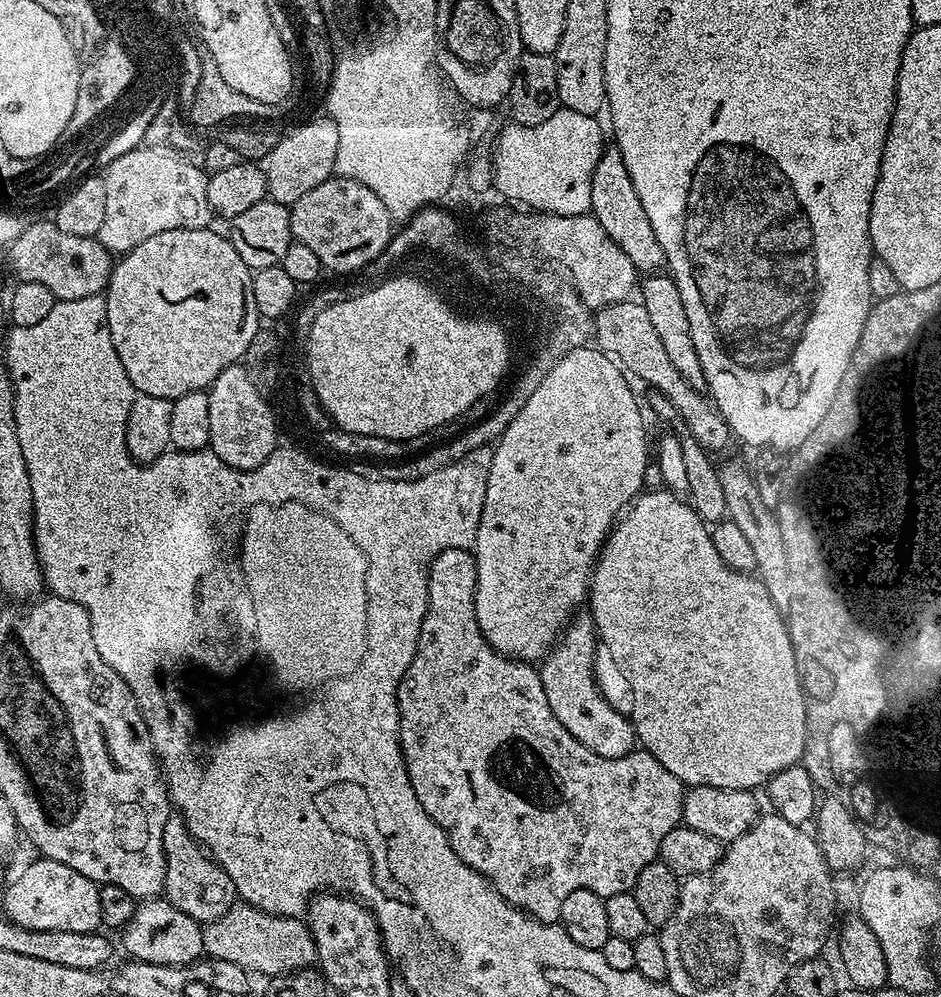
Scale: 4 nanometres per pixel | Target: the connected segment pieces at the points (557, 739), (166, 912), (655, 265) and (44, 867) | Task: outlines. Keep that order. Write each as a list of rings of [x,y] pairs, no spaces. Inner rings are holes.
[[[447,548],[439,552],[428,565],[426,575],[428,609],[416,653],[396,691],[396,705],[400,711],[400,749],[410,774],[410,786],[414,786],[418,802],[422,802],[422,810],[426,810],[426,814],[442,826],[453,850],[464,864],[486,877],[508,904],[527,912],[542,924],[559,921],[562,902],[566,902],[566,897],[574,894],[574,890],[585,888],[605,898],[632,891],[638,874],[642,874],[642,870],[659,857],[662,838],[666,838],[666,834],[683,821],[686,785],[674,778],[674,774],[670,774],[670,770],[666,770],[666,766],[662,766],[662,762],[658,762],[658,758],[651,756],[647,750],[634,750],[618,758],[602,758],[594,754],[594,750],[582,746],[582,742],[578,742],[578,738],[574,738],[574,734],[570,734],[570,730],[554,718],[554,710],[550,710],[550,702],[546,702],[546,690],[542,690],[539,671],[531,663],[506,657],[488,645],[476,617],[476,558],[469,549]]]
[[[144,898],[135,905],[133,916],[122,928],[124,934],[124,948],[129,952],[132,960],[140,960],[144,964],[161,964],[167,968],[180,968],[184,964],[192,964],[196,959],[205,955],[203,946],[203,932],[201,921],[190,918],[190,914],[182,914],[178,906],[163,898]]]
[[[612,146],[600,156],[598,166],[592,179],[592,210],[597,222],[606,230],[636,267],[637,273],[656,274],[665,267],[664,251],[658,246],[658,238],[654,236],[654,226],[650,226],[650,218],[646,218],[646,210],[642,210],[642,202],[638,199],[638,190],[634,190],[634,182],[630,182],[630,170],[626,170],[626,162],[622,162],[620,149]]]
[[[36,858],[13,878],[12,885],[5,890],[2,912],[18,926],[30,930],[94,932],[101,927],[103,918],[99,892],[98,885],[78,874],[78,870],[70,870],[70,866],[62,866],[62,862]]]

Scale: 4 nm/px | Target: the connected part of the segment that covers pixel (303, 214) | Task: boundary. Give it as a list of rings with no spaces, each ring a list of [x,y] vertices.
[[[333,175],[331,180],[314,186],[290,205],[290,230],[295,243],[310,246],[321,269],[332,272],[356,272],[371,260],[379,261],[394,235],[394,221],[382,198],[362,182]]]

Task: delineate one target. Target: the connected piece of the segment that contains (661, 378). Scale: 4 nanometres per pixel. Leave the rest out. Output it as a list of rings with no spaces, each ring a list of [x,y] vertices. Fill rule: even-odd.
[[[629,298],[617,304],[607,304],[606,307],[599,309],[595,316],[595,347],[619,361],[633,377],[636,375],[638,379],[645,380],[649,384],[649,389],[657,390],[666,396],[678,410],[681,421],[704,449],[717,454],[716,452],[724,452],[734,444],[728,423],[716,411],[713,401],[701,389],[692,388],[690,382],[686,382],[686,378],[682,378],[682,374],[678,374],[677,368],[670,363],[666,349],[662,347],[662,341],[658,338],[658,333],[654,330],[650,317],[646,315],[646,310],[639,299]]]

